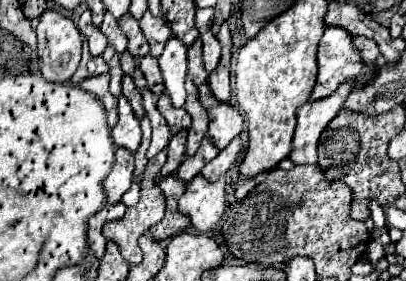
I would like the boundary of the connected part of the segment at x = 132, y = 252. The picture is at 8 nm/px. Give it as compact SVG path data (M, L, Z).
M161 151L159 155L155 155L153 159L149 159L147 169L145 169L145 173L143 173L143 181L141 181L141 199L139 199L139 203L137 203L135 207L129 207L127 213L125 213L125 217L123 217L121 221L109 221L109 223L105 223L105 227L103 227L105 239L107 239L107 241L113 241L113 243L119 247L121 255L125 257L125 261L127 261L129 265L139 265L141 259L143 259L143 257L141 257L141 249L139 249L139 245L137 245L137 239L139 239L151 225L155 225L157 221L163 219L163 213L165 213L165 197L163 197L163 193L161 193L161 189L157 187L155 177L157 177L157 173L161 171L161 167L165 165L165 161L167 161L167 151Z

